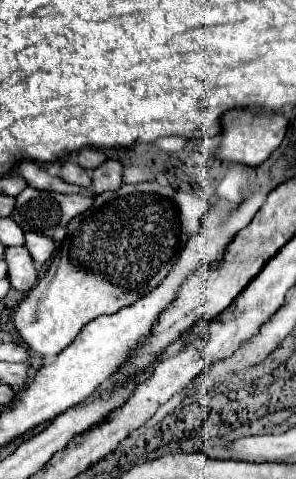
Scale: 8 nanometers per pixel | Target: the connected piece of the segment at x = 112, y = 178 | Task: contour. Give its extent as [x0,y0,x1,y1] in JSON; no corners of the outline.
[91,160,123,194]

